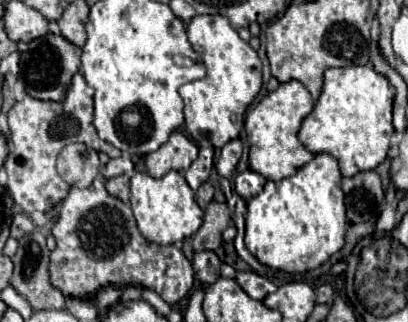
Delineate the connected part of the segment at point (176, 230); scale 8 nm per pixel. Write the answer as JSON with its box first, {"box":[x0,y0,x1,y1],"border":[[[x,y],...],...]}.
{"box":[130,171,204,245],"border":[[[138,171],[132,177],[130,205],[138,223],[138,231],[144,235],[144,239],[160,245],[170,245],[194,235],[204,221],[204,211],[198,207],[194,191],[188,187],[184,175],[178,171],[170,171],[160,179],[154,179],[152,175]]]}

